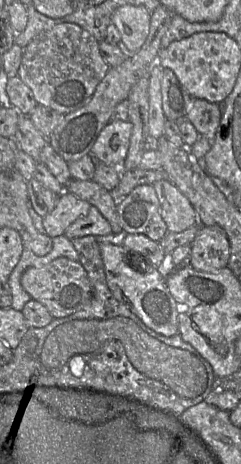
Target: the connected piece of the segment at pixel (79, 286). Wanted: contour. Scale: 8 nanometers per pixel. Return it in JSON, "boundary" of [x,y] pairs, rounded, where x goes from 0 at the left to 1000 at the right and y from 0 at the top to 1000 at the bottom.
{"boundary":[[[241,554],[166,575],[120,575],[87,595],[95,623],[178,655],[220,685],[257,685],[336,668],[382,640],[382,616],[361,586],[328,563]]]}

